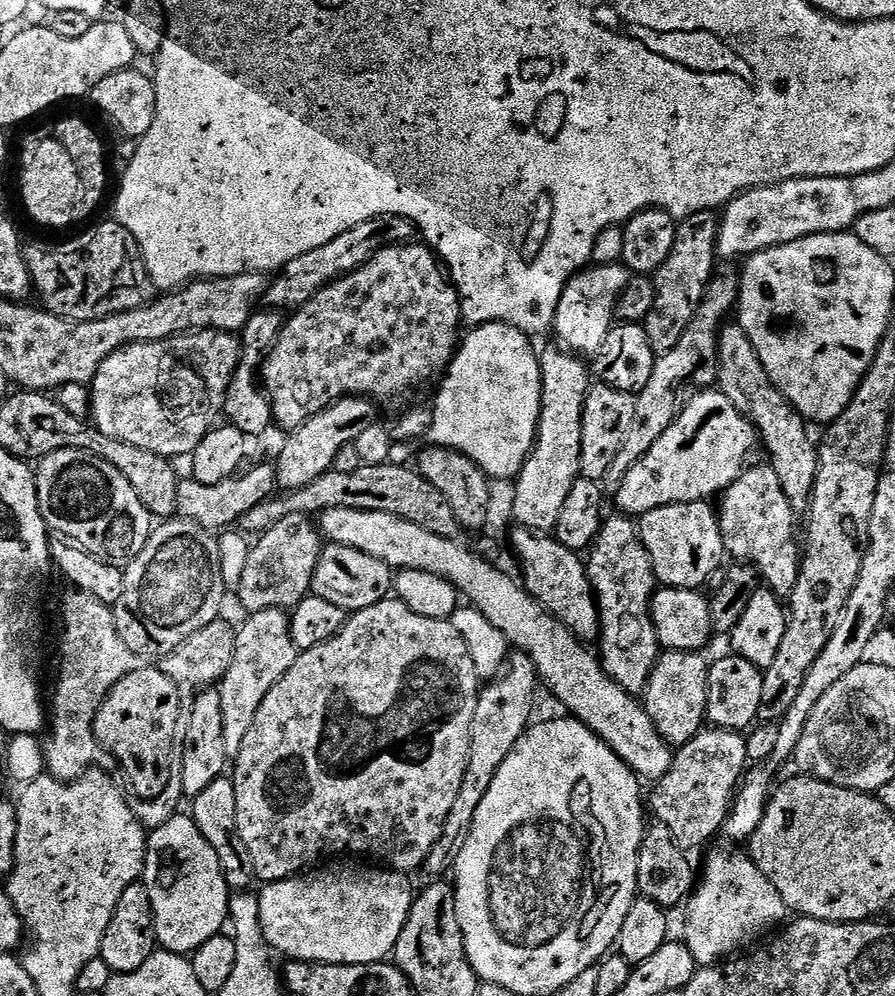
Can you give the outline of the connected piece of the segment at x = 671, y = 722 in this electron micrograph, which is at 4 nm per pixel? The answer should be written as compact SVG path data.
M668 656L668 660L659 665L660 668L656 665L651 668L656 680L649 676L646 680L646 711L661 736L674 736L668 740L669 745L681 746L690 742L706 724L708 685L704 682L704 660L700 660L700 656Z

